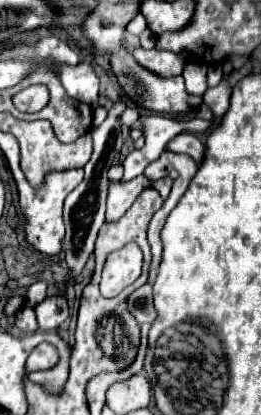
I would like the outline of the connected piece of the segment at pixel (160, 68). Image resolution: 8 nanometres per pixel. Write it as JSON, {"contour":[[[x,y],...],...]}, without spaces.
{"contour":[[[138,47],[132,55],[142,67],[146,67],[146,69],[162,75],[162,77],[172,77],[172,75],[180,75],[182,73],[189,53],[182,52],[176,55],[172,51],[164,51],[164,49],[162,51],[160,49],[146,51],[146,49]]]}

